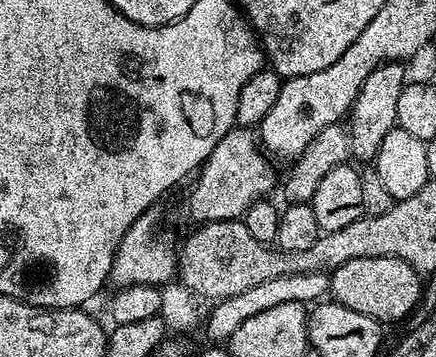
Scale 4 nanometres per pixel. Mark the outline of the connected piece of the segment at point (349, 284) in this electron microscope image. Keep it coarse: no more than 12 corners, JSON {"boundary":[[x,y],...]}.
{"boundary":[[397,257],[334,268],[329,295],[383,325],[419,305],[420,272]]}

